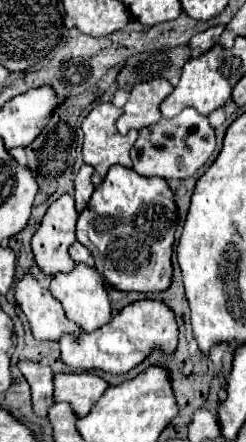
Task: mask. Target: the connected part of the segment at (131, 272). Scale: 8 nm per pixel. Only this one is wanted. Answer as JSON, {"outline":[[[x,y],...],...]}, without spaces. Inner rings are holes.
{"outline":[[[114,166],[106,174],[104,182],[94,190],[90,204],[78,218],[76,238],[82,246],[86,246],[94,260],[96,270],[106,284],[116,290],[134,290],[134,292],[162,292],[172,282],[172,246],[174,246],[174,230],[176,230],[176,204],[166,180],[144,178],[138,176],[132,168]]]}

